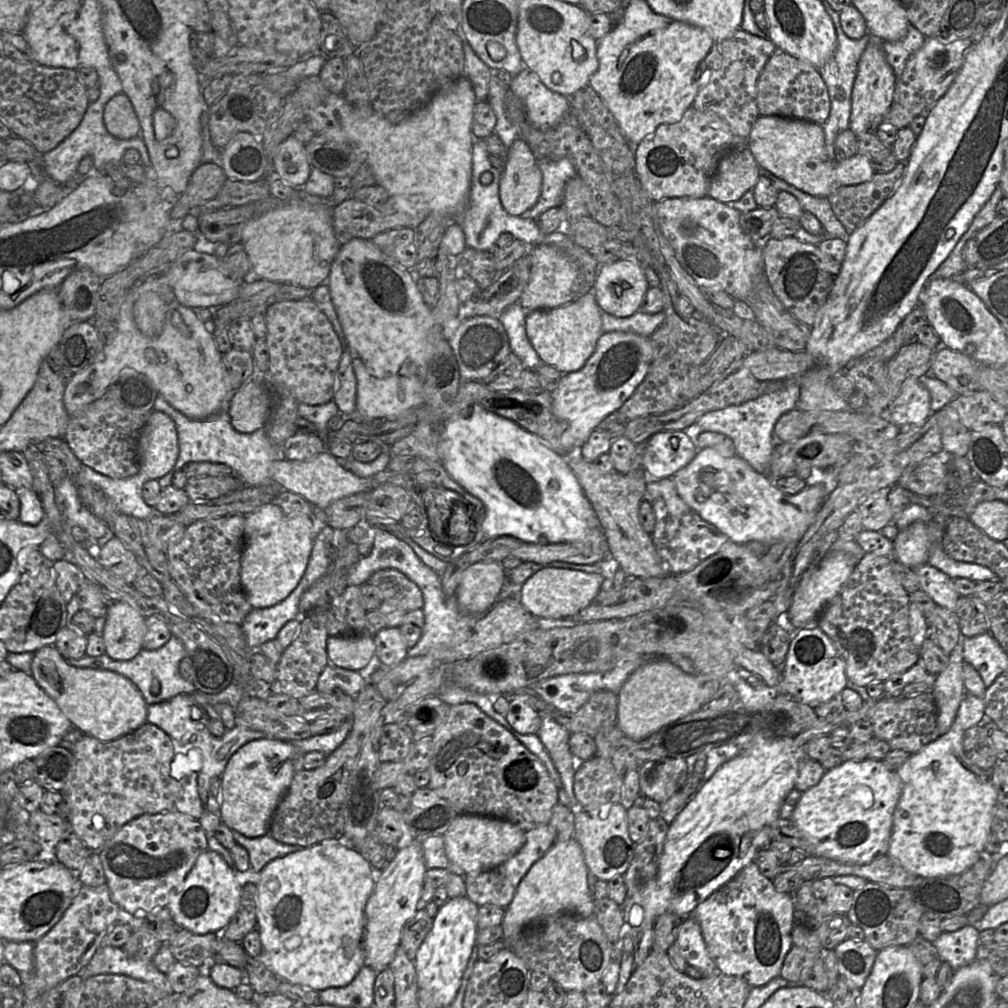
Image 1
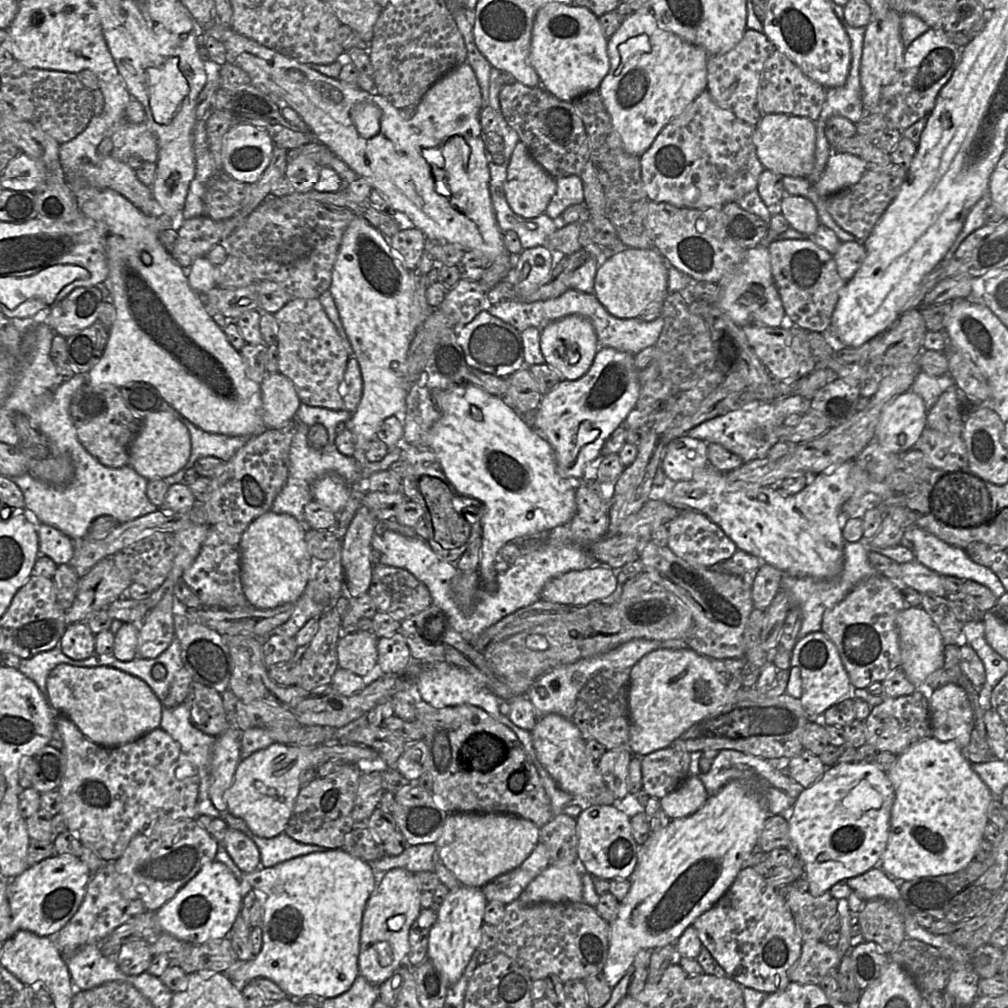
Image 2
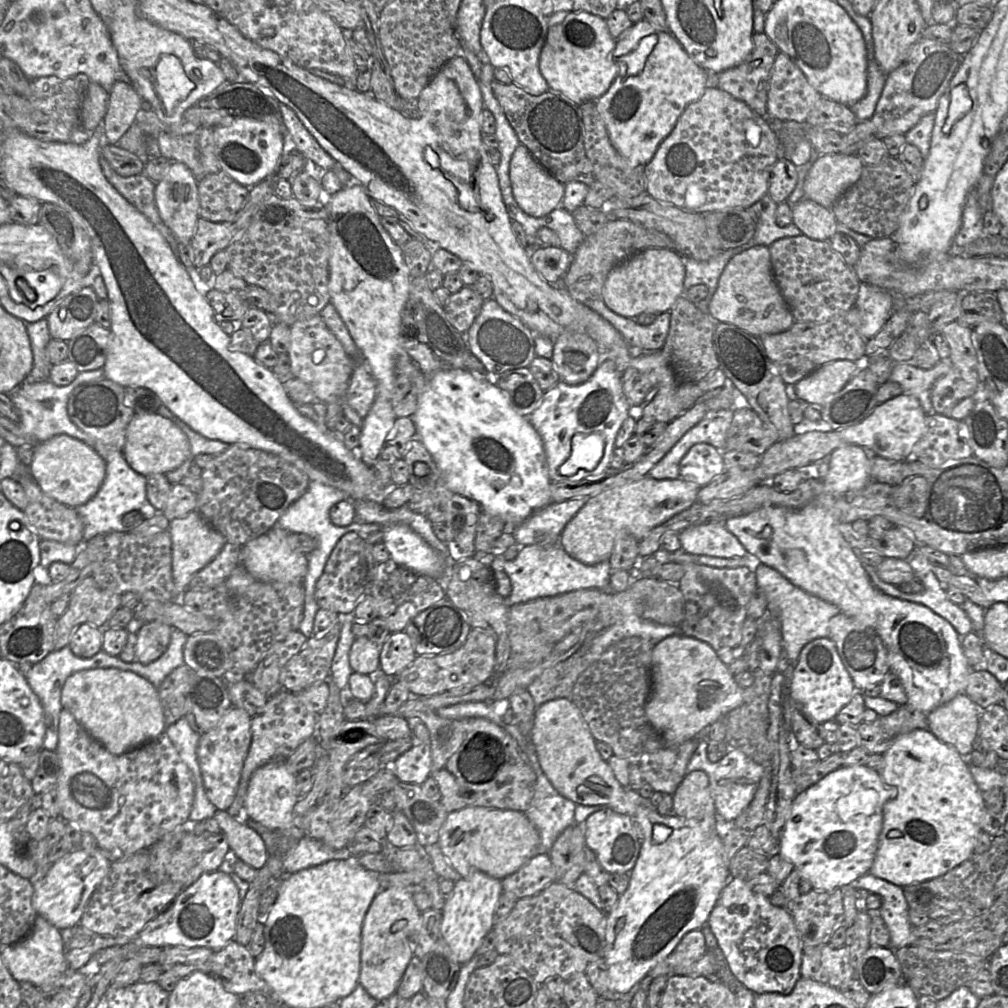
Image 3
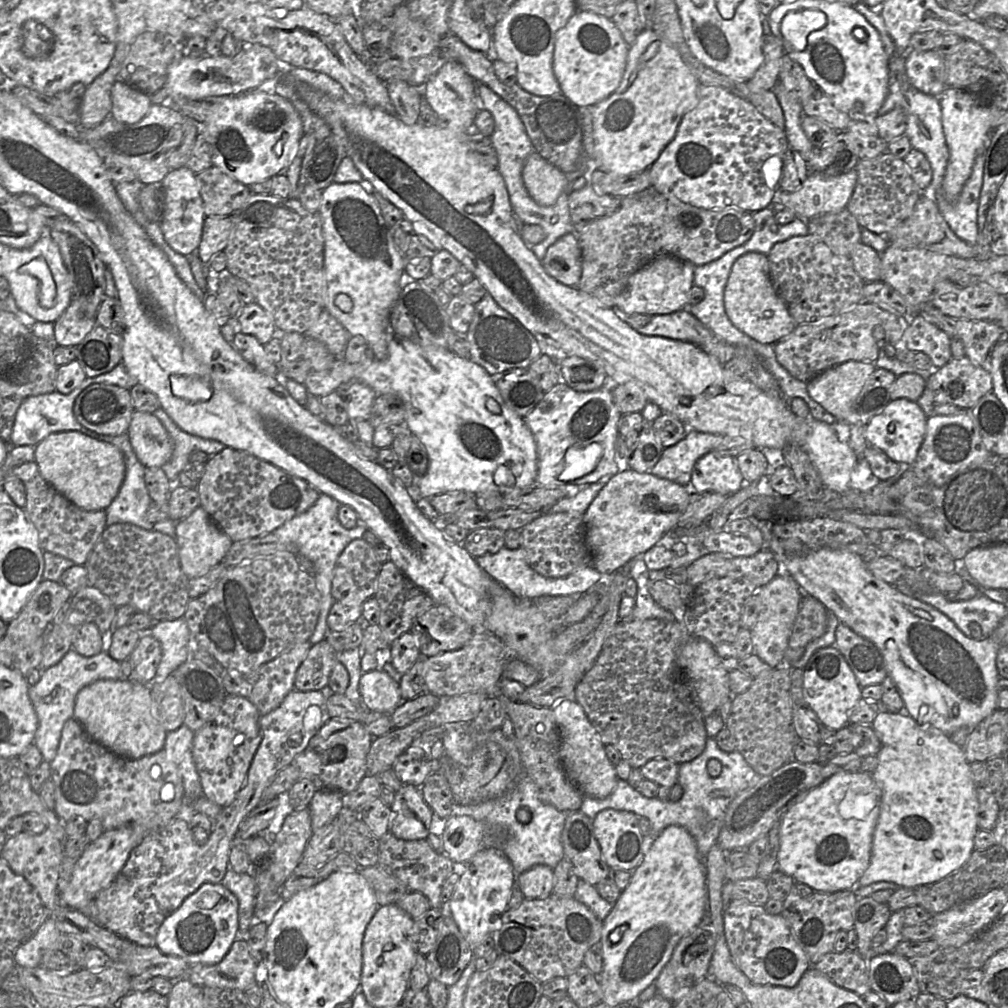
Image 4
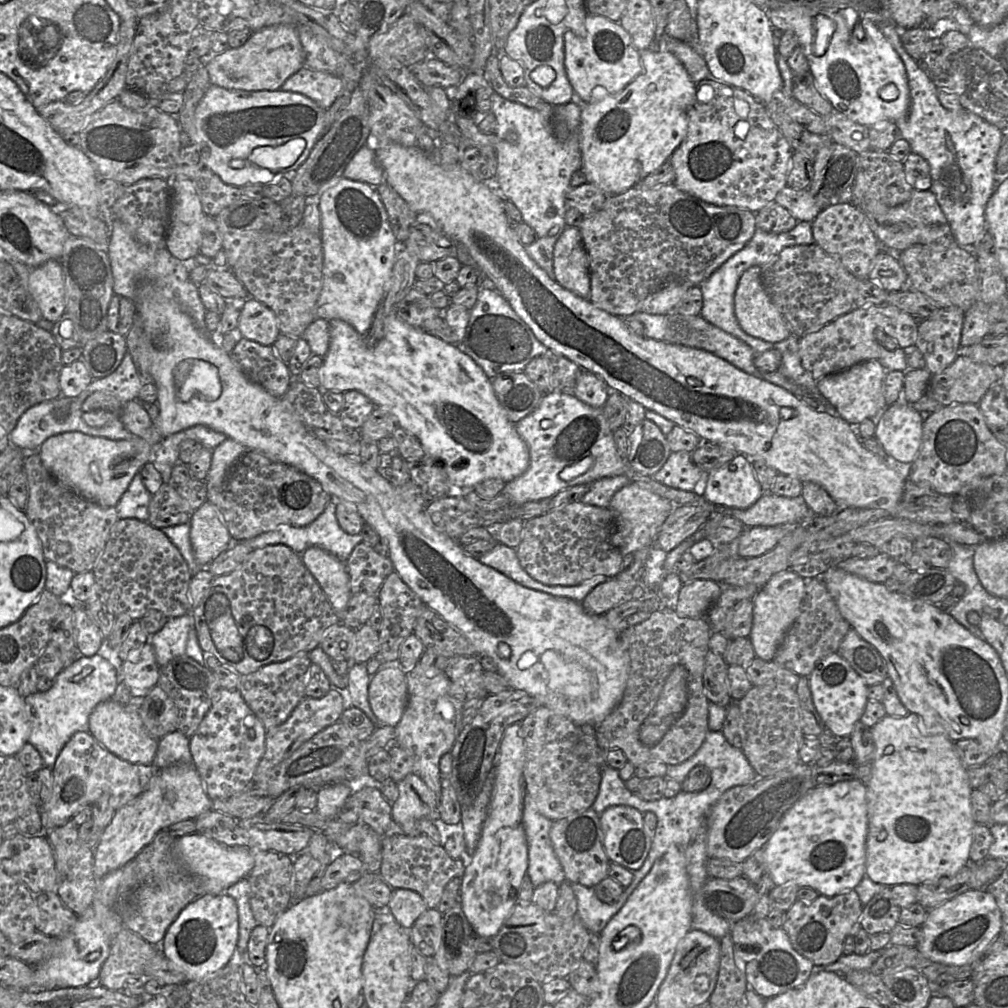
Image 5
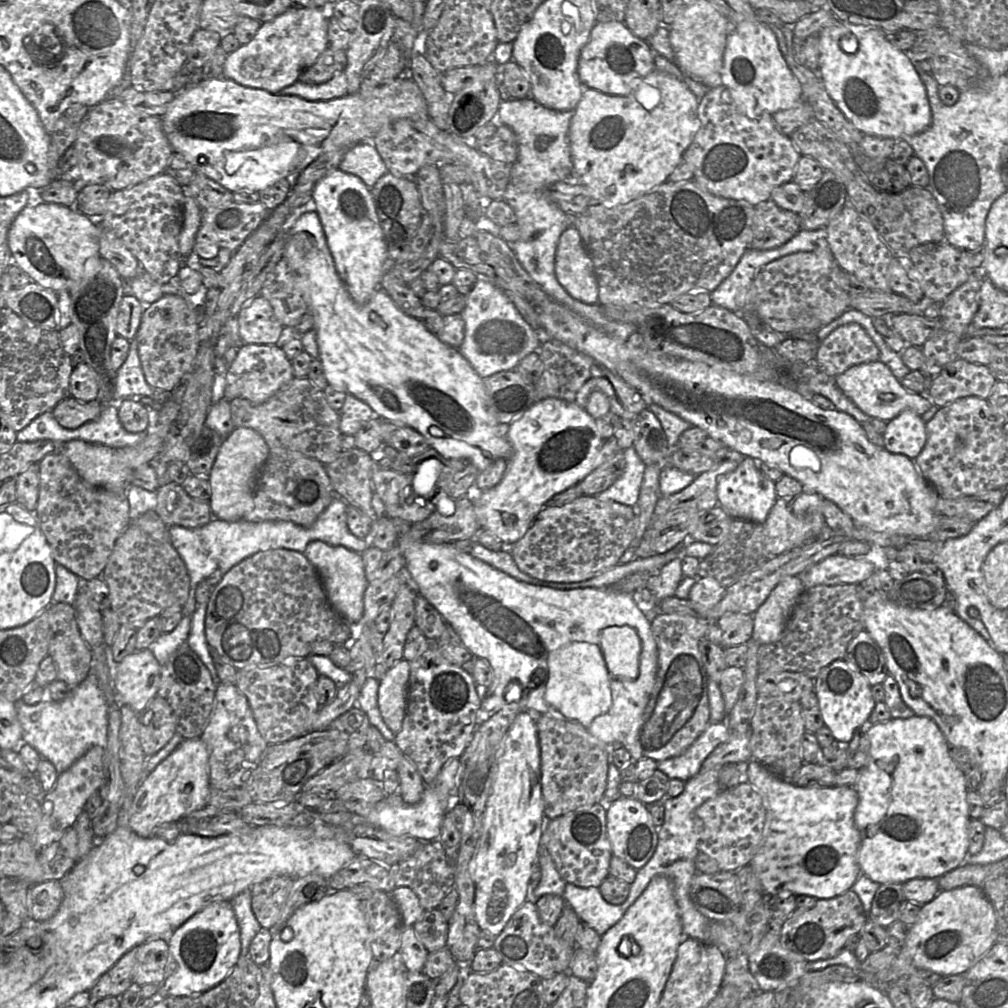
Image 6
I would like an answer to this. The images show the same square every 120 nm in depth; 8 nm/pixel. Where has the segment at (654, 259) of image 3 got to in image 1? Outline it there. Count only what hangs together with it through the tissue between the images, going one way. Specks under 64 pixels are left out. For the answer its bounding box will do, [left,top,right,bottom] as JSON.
[593,260,649,317]

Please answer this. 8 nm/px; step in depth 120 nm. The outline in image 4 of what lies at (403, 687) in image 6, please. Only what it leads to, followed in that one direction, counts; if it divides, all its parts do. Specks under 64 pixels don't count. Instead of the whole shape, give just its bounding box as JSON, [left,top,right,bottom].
[359,669,402,714]

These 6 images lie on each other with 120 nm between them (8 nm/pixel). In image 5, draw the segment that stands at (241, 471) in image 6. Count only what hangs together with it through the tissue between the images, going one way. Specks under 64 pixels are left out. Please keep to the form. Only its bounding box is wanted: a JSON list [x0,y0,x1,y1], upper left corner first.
[205,437,246,489]

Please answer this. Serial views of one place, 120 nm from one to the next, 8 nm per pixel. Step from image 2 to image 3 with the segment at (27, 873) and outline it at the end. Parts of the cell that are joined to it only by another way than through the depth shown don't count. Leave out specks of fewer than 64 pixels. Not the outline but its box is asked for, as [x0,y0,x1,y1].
[33,847,110,929]

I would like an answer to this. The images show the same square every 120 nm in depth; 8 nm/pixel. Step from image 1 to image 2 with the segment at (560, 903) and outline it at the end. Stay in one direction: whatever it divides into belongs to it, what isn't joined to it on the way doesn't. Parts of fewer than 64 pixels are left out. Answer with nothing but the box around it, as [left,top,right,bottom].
[518,863,583,904]

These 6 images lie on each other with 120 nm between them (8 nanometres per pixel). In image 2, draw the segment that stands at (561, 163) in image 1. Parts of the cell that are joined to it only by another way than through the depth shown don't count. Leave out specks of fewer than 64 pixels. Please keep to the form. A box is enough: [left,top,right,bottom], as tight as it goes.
[544,175,584,221]

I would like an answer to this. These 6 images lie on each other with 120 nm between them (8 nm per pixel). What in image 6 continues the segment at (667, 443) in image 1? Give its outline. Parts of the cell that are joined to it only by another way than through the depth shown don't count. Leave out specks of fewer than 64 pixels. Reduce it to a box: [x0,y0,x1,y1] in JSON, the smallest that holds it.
[717,456,778,523]

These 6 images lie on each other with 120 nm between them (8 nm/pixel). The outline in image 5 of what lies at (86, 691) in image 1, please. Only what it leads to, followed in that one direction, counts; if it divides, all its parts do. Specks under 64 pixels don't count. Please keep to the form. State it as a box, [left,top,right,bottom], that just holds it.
[88,697,159,765]

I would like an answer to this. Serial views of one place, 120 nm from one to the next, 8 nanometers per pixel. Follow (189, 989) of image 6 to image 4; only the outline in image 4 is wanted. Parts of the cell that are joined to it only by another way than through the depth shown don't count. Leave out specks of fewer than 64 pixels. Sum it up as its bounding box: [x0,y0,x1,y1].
[156,882,238,964]

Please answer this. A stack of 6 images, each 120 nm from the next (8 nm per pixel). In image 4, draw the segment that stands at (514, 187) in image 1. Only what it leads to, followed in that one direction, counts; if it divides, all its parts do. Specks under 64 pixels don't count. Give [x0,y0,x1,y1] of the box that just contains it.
[522,152,569,207]

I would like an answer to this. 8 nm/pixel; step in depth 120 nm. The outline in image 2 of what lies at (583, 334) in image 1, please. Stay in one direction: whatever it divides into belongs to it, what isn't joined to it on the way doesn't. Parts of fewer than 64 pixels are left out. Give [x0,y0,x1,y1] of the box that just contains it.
[540,315,599,380]

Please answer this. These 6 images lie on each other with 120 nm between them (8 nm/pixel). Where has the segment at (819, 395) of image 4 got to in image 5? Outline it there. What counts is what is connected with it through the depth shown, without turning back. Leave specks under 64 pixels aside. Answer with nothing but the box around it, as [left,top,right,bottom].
[816,360,888,424]

